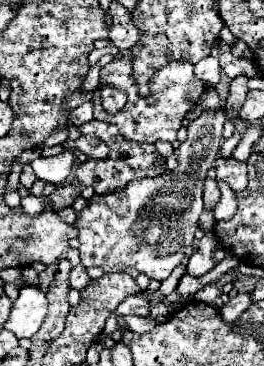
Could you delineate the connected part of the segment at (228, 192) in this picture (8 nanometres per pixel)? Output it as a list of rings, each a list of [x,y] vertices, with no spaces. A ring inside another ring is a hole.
[[[217,182],[221,191],[221,198],[213,211],[216,220],[230,220],[238,208],[234,193],[225,182]]]

